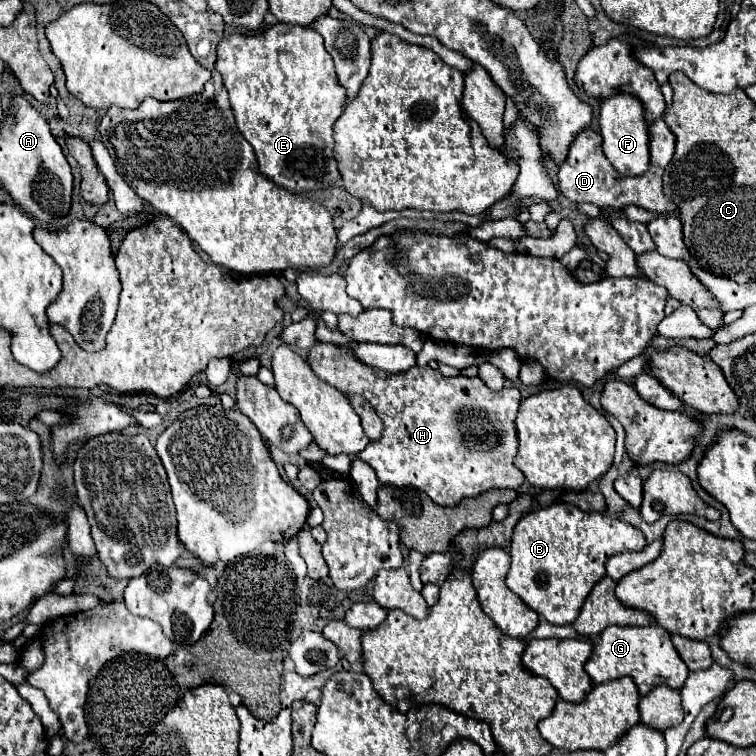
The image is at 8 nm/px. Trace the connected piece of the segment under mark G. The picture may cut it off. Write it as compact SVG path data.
M657 624L605 628L599 634L599 642L593 648L593 656L589 658L585 670L595 684L629 676L635 680L641 696L645 696L657 686L669 686L673 690L681 690L689 676L687 666L683 664L683 660L679 660L679 654L671 644L671 634Z

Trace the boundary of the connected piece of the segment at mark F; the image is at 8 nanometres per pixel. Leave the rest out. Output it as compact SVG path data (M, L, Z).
M615 94L605 98L599 112L599 134L603 138L603 152L619 176L639 176L649 168L649 134L643 118L643 104L629 94Z

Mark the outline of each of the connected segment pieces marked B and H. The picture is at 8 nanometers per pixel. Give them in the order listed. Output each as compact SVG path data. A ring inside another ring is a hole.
M555 502L525 514L513 530L507 586L551 624L571 624L591 588L605 576L605 562L619 552L643 550L643 532L605 512L583 512Z
M317 342L311 348L309 366L321 380L335 386L337 390L355 392L363 396L373 406L377 416L383 420L383 432L379 440L369 442L363 452L353 456L357 460L367 462L375 470L377 480L381 484L419 488L439 506L455 506L461 498L477 496L491 488L517 490L523 484L525 476L513 464L517 452L513 420L521 404L521 394L517 388L501 388L493 392L485 386L481 378L465 378L465 376L447 378L439 370L431 370L429 366L425 368L415 366L409 368L407 372L395 372L395 374L383 372L367 364L361 364L347 350L327 342Z

